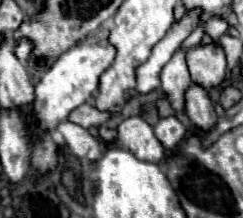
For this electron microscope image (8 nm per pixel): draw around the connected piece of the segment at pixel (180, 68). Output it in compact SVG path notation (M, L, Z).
M176 50L172 60L162 68L162 74L160 74L160 90L164 92L172 110L176 112L184 112L186 102L182 102L182 98L186 94L186 86L190 86L186 52Z

